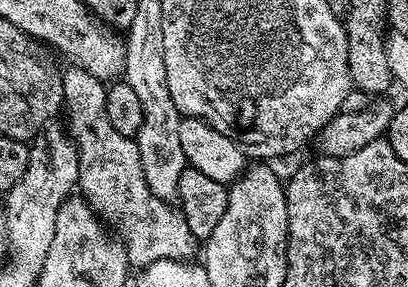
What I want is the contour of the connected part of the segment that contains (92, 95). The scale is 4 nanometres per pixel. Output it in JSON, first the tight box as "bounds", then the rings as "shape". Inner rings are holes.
{"bounds":[63,66,197,270],"shape":[[[71,66],[68,69],[63,72],[65,116],[67,112],[65,127],[71,133],[79,155],[77,188],[83,199],[93,209],[96,216],[121,237],[123,247],[127,250],[128,265],[135,267],[136,264],[136,269],[142,270],[158,260],[187,260],[194,257],[191,255],[194,252],[196,255],[197,241],[195,235],[189,230],[189,222],[185,222],[183,213],[174,203],[157,198],[157,194],[153,194],[153,190],[149,190],[149,182],[145,182],[145,170],[141,170],[141,154],[134,139],[125,134],[117,134],[117,130],[113,130],[113,126],[109,126],[109,118],[105,114],[107,88],[104,81],[93,78],[93,74],[89,74],[83,68]]]}

